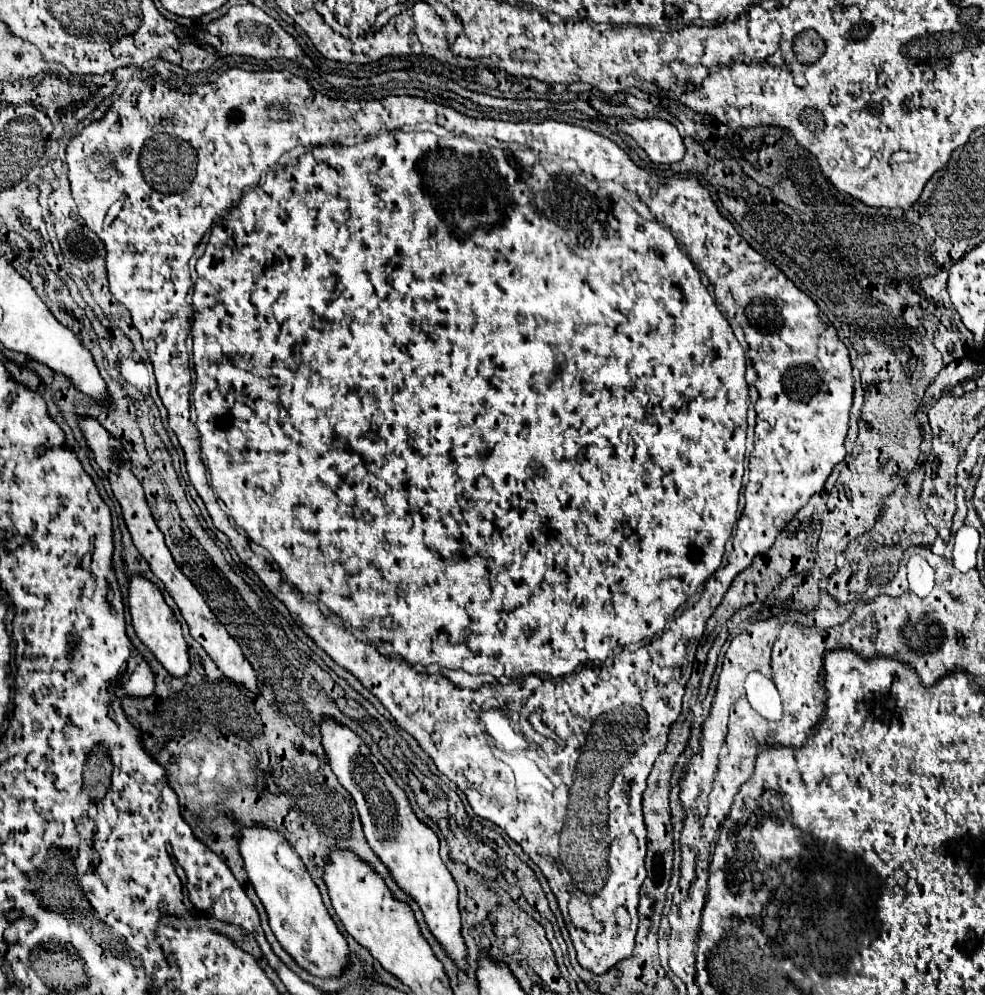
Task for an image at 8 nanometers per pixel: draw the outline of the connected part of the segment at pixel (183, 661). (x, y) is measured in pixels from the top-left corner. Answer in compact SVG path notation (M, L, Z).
M131 576L131 582L129 582L129 610L131 610L131 616L133 616L133 626L135 626L137 636L155 654L155 658L163 664L163 668L171 676L187 676L187 672L191 670L191 660L189 660L187 642L183 638L181 624L175 618L173 610L163 600L159 588L151 580L145 580L143 576Z

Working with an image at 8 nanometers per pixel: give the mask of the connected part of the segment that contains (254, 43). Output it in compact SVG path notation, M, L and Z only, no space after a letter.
M243 4L243 6L233 6L223 18L217 22L211 22L207 26L207 32L215 34L221 40L219 56L237 55L241 57L251 57L256 60L271 60L271 58L287 58L293 62L303 62L305 52L301 50L299 42L287 34L275 18L271 18L267 12L257 8L255 4Z

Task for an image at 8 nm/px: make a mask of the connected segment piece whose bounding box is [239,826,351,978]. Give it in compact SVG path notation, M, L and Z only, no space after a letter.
M253 826L241 832L239 850L245 860L249 882L263 902L269 926L283 950L309 974L319 978L339 978L351 964L347 940L337 930L321 900L319 888L311 880L293 846L279 832L265 826Z

